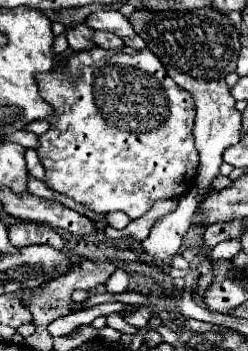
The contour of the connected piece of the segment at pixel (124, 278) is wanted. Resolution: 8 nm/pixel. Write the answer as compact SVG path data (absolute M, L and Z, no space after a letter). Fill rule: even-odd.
M116 269L116 271L108 277L108 281L106 281L104 285L106 285L106 291L108 291L108 293L118 293L118 287L120 287L120 289L126 289L126 287L128 287L128 273Z

